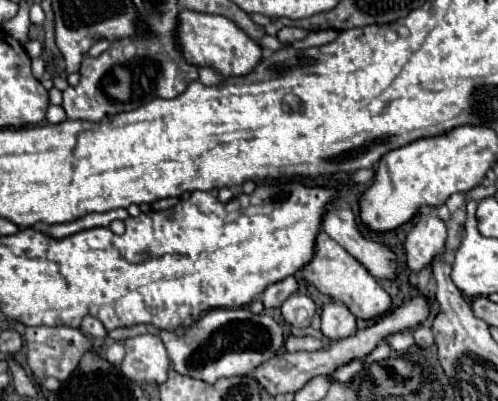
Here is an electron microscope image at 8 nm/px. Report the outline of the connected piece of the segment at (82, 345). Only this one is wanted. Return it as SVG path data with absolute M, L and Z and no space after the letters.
M30 326L24 332L24 340L28 348L28 366L38 380L54 376L64 382L76 370L80 358L92 350L92 340L84 336L82 330L70 326Z

